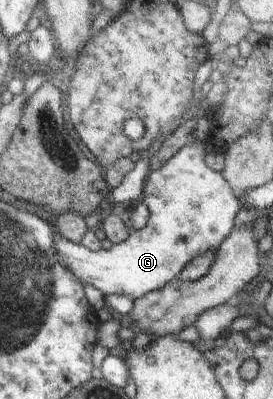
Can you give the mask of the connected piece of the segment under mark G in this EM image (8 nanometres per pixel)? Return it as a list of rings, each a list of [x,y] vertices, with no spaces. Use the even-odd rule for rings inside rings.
[[[192,139],[174,157],[150,171],[142,199],[150,213],[147,224],[111,249],[92,251],[56,232],[55,250],[62,265],[67,266],[78,281],[96,287],[104,296],[118,294],[135,300],[163,288],[200,254],[209,249],[216,253],[217,247],[233,231],[242,205],[223,174],[206,166],[205,154],[204,141]]]

